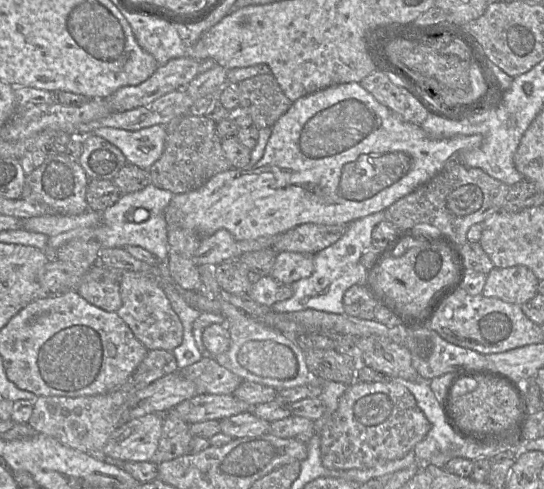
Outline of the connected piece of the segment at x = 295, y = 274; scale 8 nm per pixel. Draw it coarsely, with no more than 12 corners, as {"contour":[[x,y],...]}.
{"contour":[[279,252],[269,275],[284,284],[307,278],[314,255]]}

